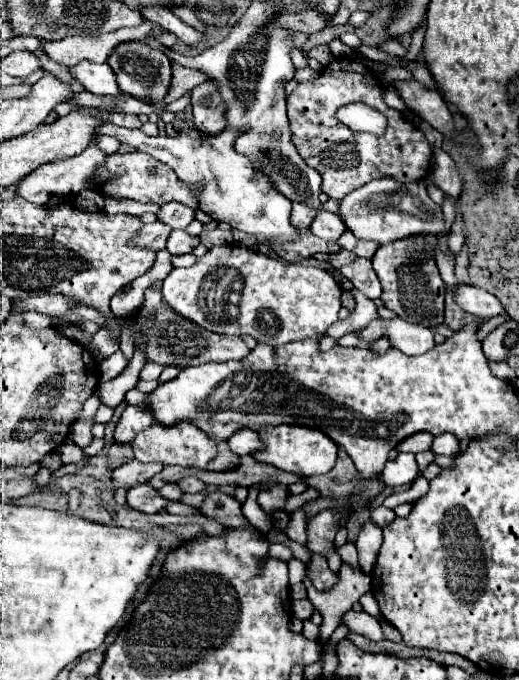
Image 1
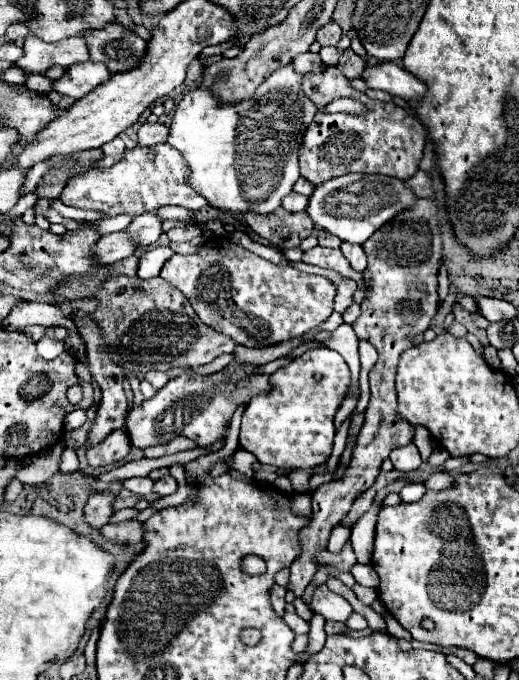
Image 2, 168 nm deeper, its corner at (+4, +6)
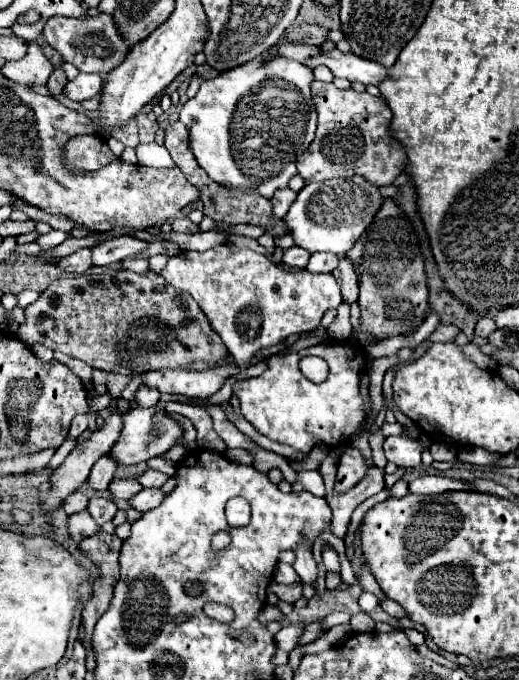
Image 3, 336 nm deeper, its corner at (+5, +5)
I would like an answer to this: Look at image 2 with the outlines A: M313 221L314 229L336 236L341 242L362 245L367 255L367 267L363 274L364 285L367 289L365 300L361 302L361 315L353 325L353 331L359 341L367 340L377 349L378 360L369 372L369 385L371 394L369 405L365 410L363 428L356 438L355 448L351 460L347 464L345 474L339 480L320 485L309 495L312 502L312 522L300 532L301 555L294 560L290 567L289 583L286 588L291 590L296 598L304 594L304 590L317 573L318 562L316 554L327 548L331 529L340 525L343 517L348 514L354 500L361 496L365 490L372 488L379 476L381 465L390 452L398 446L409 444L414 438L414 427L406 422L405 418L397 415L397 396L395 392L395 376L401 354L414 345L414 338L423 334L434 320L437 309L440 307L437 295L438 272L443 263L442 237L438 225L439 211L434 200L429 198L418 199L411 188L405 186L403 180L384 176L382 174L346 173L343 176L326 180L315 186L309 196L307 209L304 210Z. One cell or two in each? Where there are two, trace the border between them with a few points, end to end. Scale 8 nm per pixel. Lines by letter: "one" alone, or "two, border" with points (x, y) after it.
A: two, border (418, 199), (408, 208), (399, 211), (388, 219), (361, 244)

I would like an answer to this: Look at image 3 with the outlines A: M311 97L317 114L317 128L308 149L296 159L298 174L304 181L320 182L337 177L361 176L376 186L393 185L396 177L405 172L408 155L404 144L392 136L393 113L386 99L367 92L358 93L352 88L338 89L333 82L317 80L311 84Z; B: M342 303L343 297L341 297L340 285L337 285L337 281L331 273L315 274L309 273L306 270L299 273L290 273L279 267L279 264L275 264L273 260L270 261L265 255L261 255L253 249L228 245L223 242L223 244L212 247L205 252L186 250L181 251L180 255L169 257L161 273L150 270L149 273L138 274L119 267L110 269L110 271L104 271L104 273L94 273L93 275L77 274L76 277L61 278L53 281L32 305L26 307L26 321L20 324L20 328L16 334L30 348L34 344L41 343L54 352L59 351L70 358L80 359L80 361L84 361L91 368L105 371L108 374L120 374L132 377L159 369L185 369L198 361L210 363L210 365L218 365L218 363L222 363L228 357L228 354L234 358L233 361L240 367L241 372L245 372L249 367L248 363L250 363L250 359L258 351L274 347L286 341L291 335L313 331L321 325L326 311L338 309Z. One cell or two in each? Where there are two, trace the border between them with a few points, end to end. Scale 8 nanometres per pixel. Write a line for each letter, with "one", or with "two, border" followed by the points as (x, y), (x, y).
A: one
B: two, border (161, 273), (169, 284), (186, 292), (199, 306), (229, 353)

